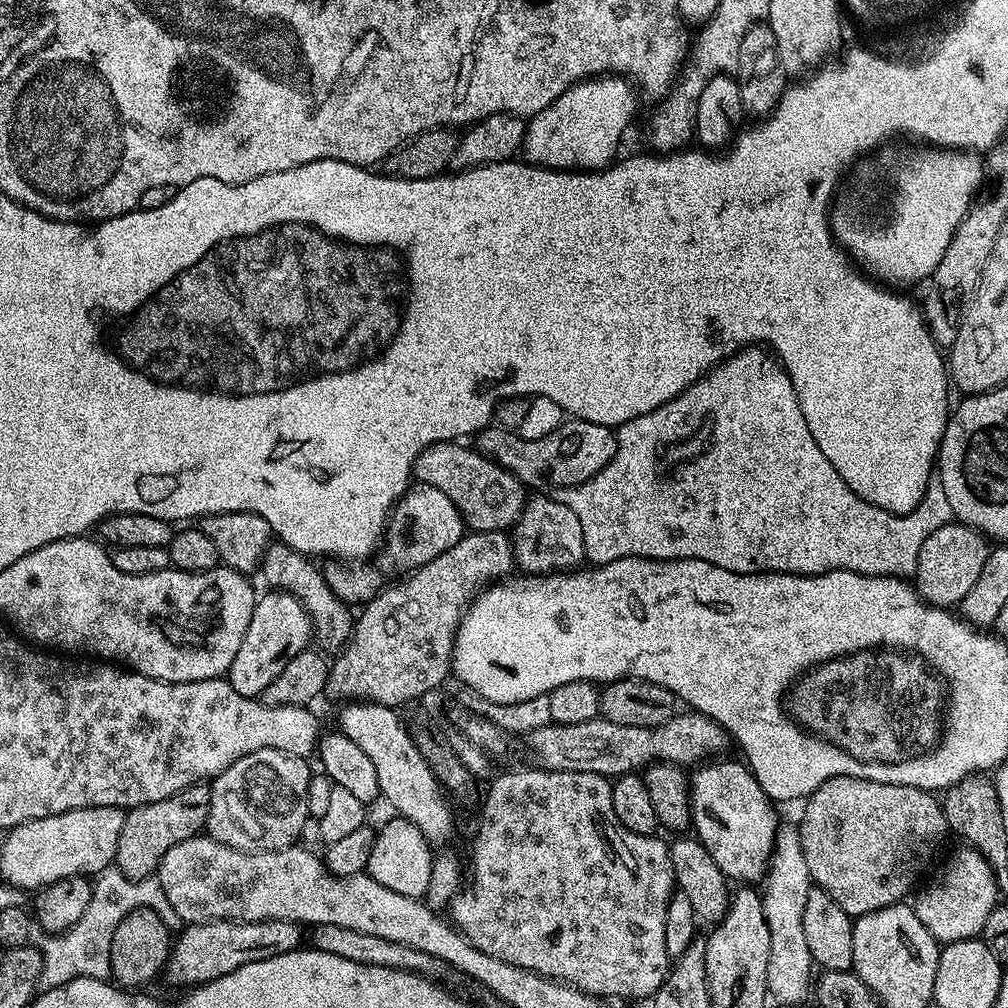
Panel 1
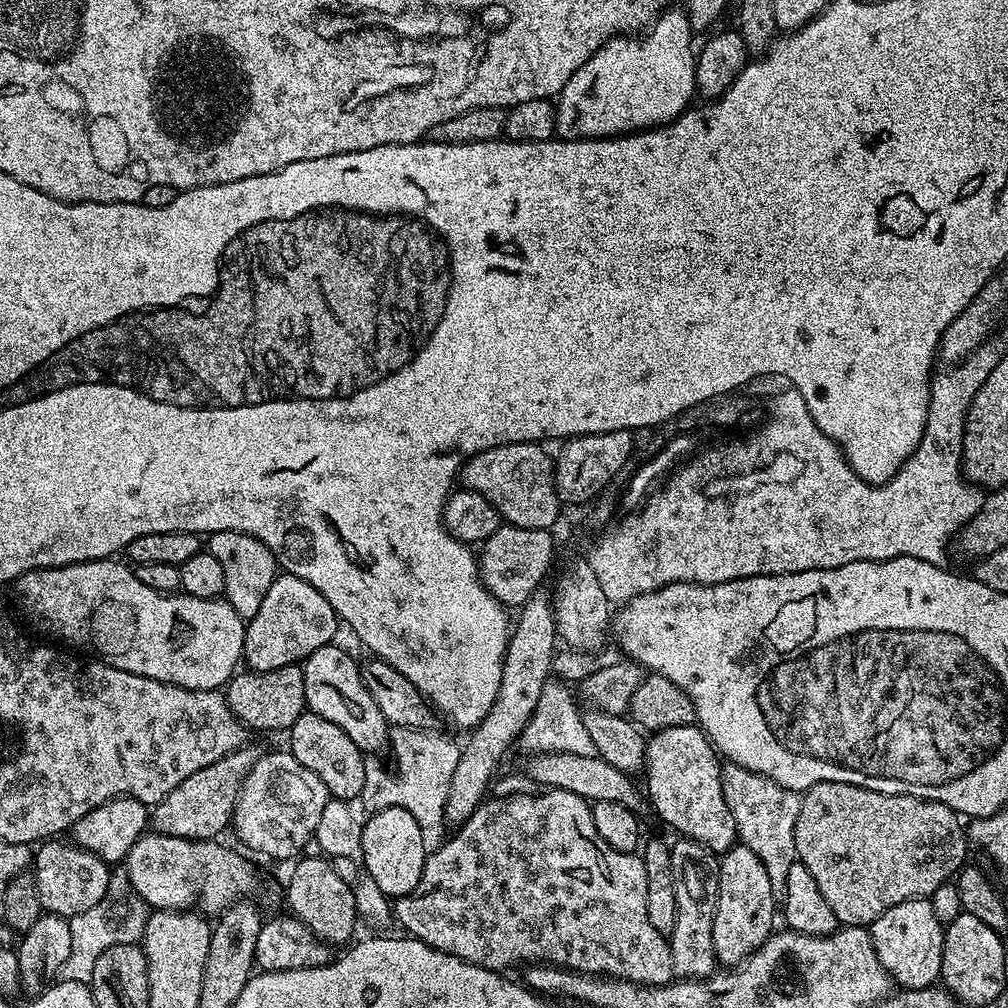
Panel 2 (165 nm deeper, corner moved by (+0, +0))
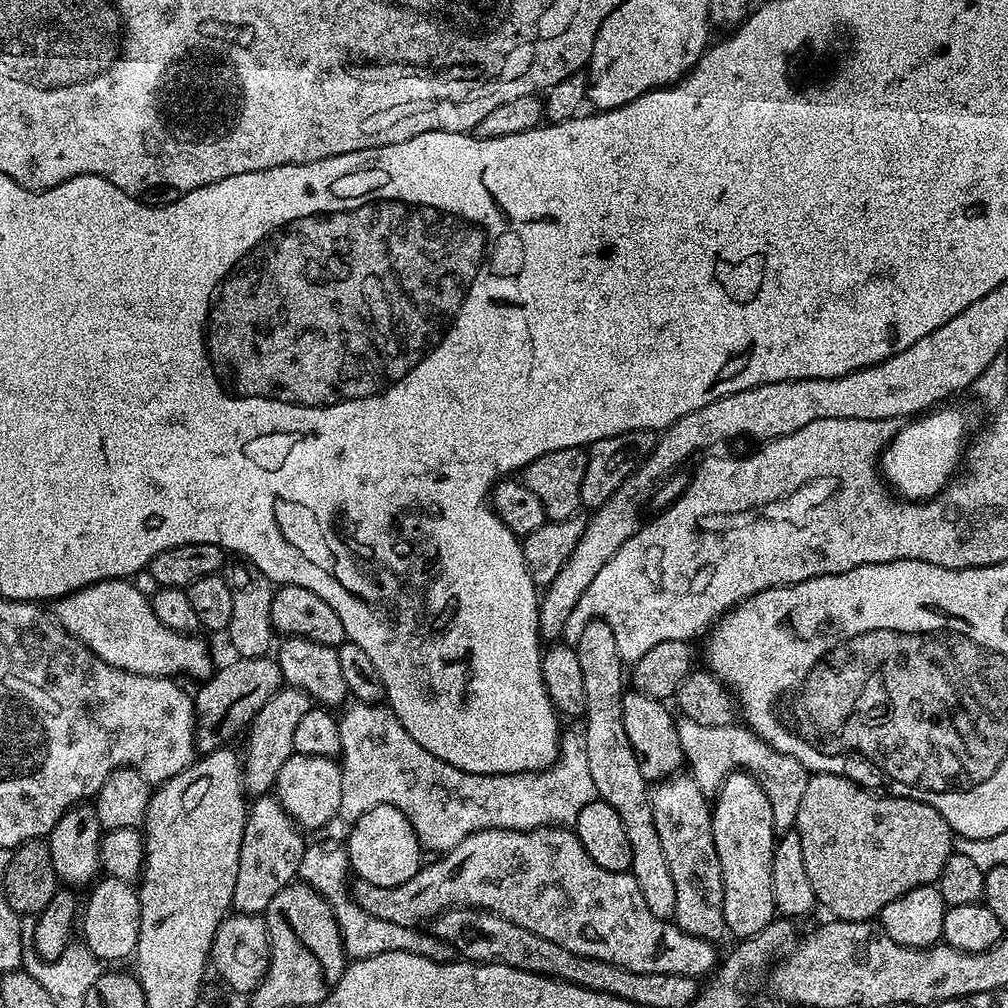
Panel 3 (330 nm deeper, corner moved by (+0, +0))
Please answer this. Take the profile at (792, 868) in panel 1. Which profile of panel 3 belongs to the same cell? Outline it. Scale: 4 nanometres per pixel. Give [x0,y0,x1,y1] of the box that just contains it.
[677,719,810,833]

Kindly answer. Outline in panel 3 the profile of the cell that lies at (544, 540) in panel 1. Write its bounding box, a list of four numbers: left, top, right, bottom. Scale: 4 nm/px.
[574,618,678,920]

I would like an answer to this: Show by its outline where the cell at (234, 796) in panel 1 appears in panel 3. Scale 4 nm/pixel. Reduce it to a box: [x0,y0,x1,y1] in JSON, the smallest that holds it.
[274,752,346,829]

